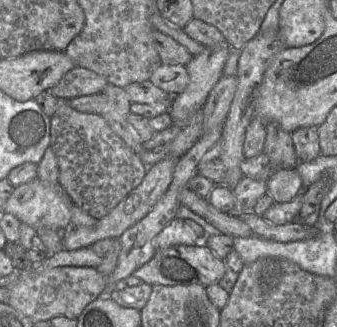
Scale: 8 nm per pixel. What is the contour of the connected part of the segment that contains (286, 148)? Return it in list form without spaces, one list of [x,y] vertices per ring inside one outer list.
[[[274,122],[266,124],[266,130],[263,152],[268,156],[273,171],[296,167],[299,160],[295,153],[291,133]]]

